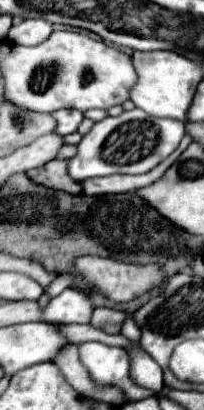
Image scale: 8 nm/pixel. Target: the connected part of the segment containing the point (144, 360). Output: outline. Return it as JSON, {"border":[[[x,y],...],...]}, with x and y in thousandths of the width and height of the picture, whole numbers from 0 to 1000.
{"border":[[[627,856],[647,871],[647,924],[667,934],[686,934],[696,944],[745,949],[755,959],[775,959],[794,949],[794,900],[784,890],[706,856]]]}

